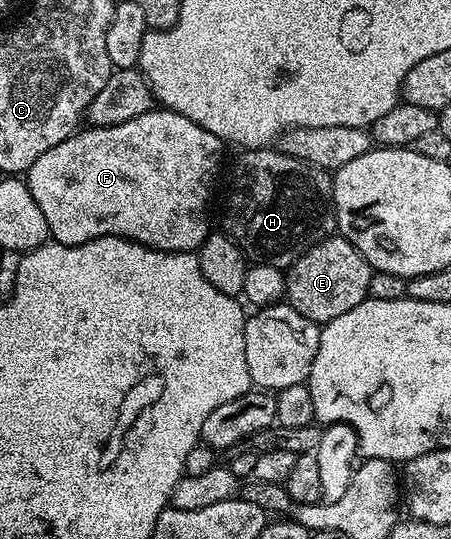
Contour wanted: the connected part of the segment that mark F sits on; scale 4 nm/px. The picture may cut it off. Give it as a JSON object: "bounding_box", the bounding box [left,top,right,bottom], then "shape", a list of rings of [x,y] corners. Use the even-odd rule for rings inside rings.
{"bounding_box":[27,108,223,254],"shape":[[[154,108],[143,116],[127,120],[127,124],[78,129],[67,140],[55,144],[55,148],[47,148],[47,152],[43,152],[43,156],[39,156],[35,164],[31,164],[31,168],[27,171],[27,185],[31,196],[35,198],[35,204],[39,204],[39,212],[43,212],[43,220],[47,220],[49,236],[54,242],[62,242],[65,246],[78,246],[103,236],[116,236],[116,238],[130,238],[133,242],[149,246],[153,250],[165,250],[168,254],[188,254],[200,250],[211,233],[209,197],[213,194],[213,181],[216,180],[217,169],[221,166],[221,149],[223,143],[220,138],[207,132],[199,124],[187,120],[187,116],[176,114],[173,110]]]}

